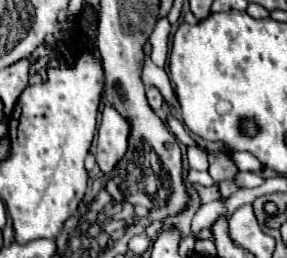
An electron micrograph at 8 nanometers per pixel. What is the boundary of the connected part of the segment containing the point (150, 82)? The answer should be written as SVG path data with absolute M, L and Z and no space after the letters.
M149 43L145 45L145 55L147 55L147 57L145 57L145 67L143 67L143 83L145 83L147 87L157 87L157 89L161 91L161 95L165 97L165 101L167 101L171 107L179 109L179 101L177 101L177 97L175 97L175 93L173 93L171 81L169 81L165 69L159 69L159 67L153 65L151 59L149 59Z

